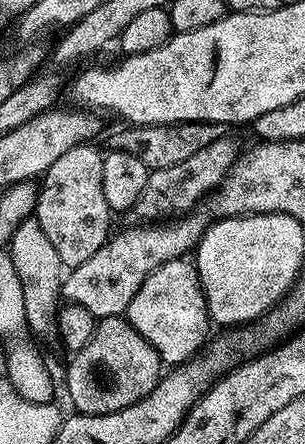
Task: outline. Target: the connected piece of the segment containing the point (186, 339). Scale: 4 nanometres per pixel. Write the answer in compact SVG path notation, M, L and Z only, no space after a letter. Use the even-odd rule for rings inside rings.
M180 258L153 270L149 278L145 278L141 290L137 290L125 316L157 350L164 365L174 366L190 359L204 343L209 325L207 299L203 296L203 287L199 285L199 273L195 271L194 263Z

